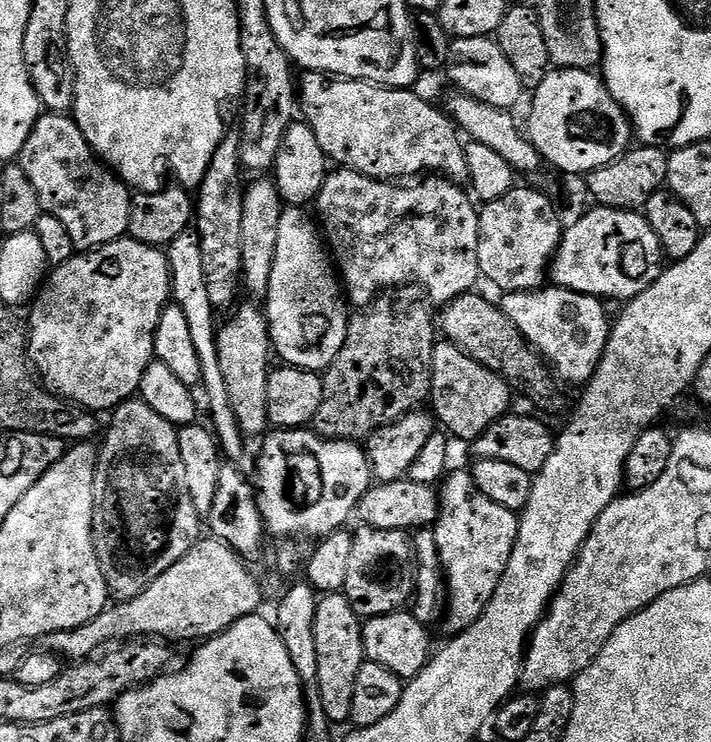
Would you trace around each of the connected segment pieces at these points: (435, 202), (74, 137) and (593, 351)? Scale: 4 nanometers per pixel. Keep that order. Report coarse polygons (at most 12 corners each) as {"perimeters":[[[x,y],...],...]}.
{"perimeters":[[[329,171],[314,212],[347,299],[481,283],[457,181]],[[68,114],[18,157],[78,250],[128,236],[133,193]],[[555,286],[498,307],[563,383],[608,345],[605,301]]]}

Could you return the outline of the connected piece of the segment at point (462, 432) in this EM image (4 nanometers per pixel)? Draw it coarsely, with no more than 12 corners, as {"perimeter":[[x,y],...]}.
{"perimeter":[[441,339],[430,405],[468,442],[509,415],[509,381]]}

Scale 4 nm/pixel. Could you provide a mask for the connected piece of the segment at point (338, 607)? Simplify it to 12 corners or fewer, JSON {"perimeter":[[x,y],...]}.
{"perimeter":[[347,595],[317,599],[318,690],[333,725],[352,718],[366,662]]}

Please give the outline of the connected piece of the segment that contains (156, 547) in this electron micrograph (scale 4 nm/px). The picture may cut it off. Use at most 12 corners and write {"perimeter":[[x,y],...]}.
{"perimeter":[[139,398],[96,457],[109,593],[142,594],[202,536],[177,425]]}

